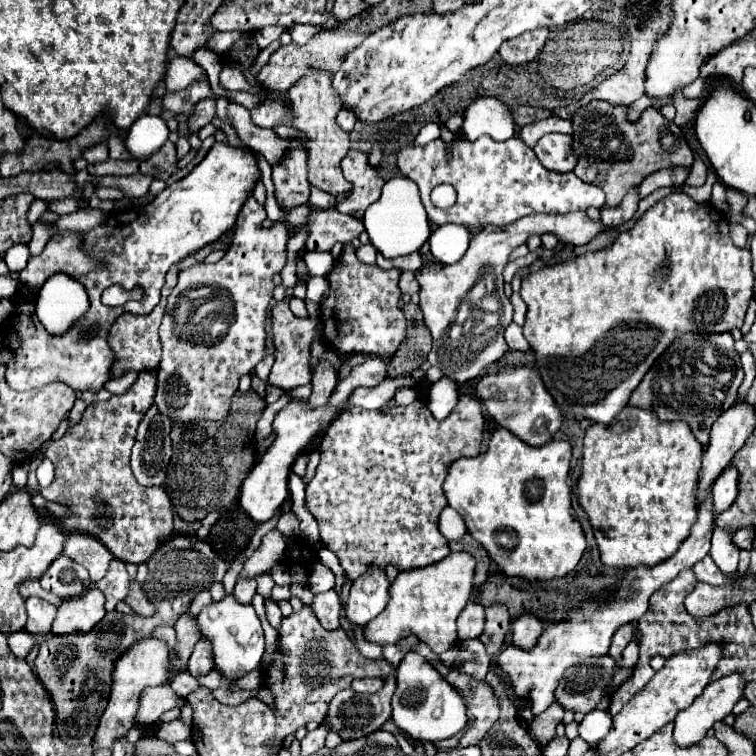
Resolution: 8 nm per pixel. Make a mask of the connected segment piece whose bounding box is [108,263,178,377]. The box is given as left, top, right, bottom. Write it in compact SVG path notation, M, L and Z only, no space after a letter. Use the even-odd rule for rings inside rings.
M178 263L170 267L170 271L166 273L166 285L164 285L164 295L162 301L152 309L152 313L148 315L132 315L132 313L124 313L120 315L114 325L110 327L108 333L108 345L114 351L116 359L114 365L110 369L110 377L122 377L128 371L142 371L142 369L156 369L158 361L160 361L160 337L158 337L158 327L162 321L162 313L164 313L164 305L166 299L170 295L170 291L176 285L176 277L178 277Z

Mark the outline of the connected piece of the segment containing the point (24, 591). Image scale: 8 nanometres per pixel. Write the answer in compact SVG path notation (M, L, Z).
M24 581L24 583L18 587L18 591L20 591L20 595L22 595L24 599L30 597L30 595L38 595L38 597L42 597L42 599L54 603L54 605L60 605L60 603L62 603L62 599L56 599L56 597L52 597L52 593L48 593L46 589L42 589L38 581Z

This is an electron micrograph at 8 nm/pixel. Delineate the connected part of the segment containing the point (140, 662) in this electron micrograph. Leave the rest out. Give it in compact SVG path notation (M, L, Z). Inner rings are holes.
M144 637L136 641L126 653L122 653L116 663L112 665L112 691L110 691L110 701L106 711L100 717L100 725L94 737L94 743L98 747L108 747L112 749L112 741L124 737L130 727L134 727L136 711L140 705L140 693L144 687L150 685L162 685L170 677L170 651L164 639L156 637Z

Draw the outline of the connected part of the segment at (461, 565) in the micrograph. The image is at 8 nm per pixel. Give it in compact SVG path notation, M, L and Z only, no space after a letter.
M468 551L450 553L444 561L422 569L400 571L392 583L390 603L386 609L364 627L368 641L378 645L396 643L406 635L418 635L434 653L444 653L456 643L456 619L474 591L476 559Z

